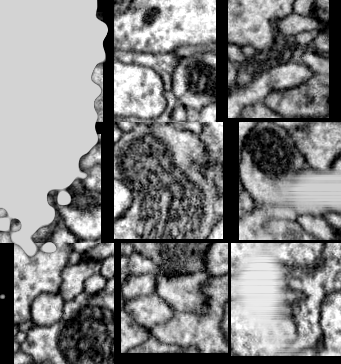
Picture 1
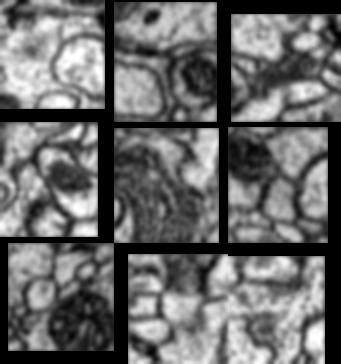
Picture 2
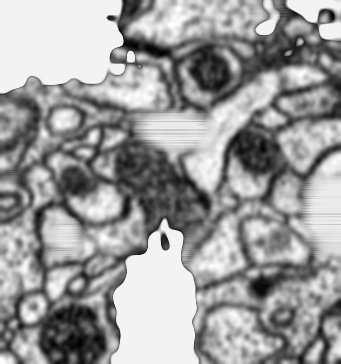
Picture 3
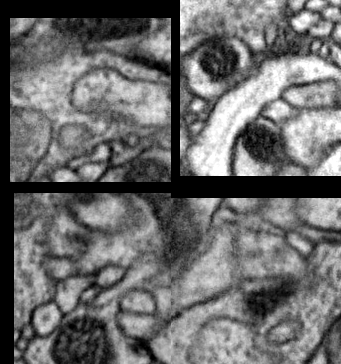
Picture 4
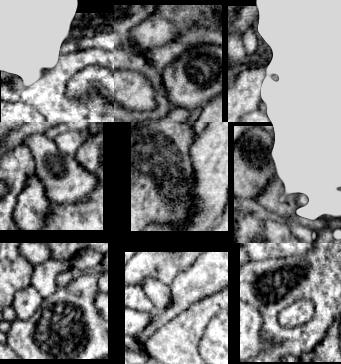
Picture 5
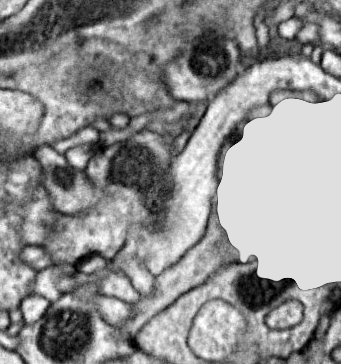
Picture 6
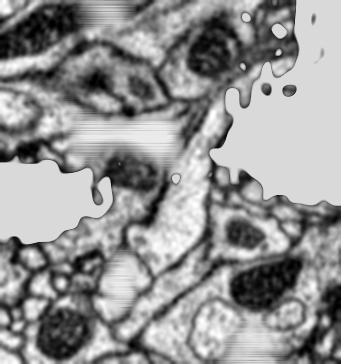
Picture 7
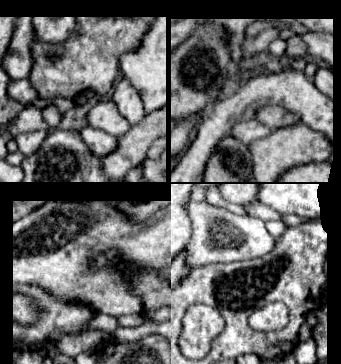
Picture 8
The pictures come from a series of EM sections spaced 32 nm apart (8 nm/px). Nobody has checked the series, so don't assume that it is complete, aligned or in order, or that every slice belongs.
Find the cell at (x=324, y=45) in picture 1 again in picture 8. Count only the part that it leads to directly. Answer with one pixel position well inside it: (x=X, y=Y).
(x=323, y=46)

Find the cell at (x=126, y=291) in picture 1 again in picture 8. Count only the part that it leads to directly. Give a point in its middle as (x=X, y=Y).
(x=105, y=116)

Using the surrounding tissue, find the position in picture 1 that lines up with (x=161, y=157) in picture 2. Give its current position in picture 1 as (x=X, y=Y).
(x=166, y=147)

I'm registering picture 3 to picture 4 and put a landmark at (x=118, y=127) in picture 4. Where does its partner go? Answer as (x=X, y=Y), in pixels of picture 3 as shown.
(x=109, y=110)

